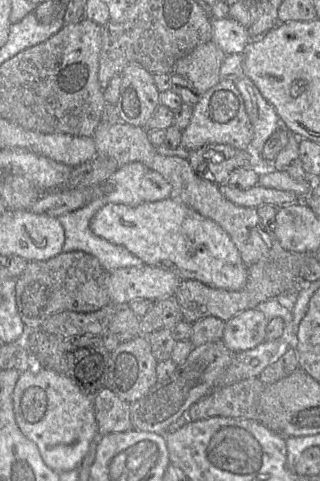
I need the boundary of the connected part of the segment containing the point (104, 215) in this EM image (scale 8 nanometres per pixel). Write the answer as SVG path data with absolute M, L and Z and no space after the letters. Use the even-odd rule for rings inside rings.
M171 197L131 207L109 203L90 223L92 232L112 244L124 246L145 265L173 271L182 280L198 280L213 288L244 288L248 267L225 230L213 220Z

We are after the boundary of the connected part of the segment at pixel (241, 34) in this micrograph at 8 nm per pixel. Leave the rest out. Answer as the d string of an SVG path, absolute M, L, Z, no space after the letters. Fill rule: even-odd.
M230 17L211 18L212 41L225 54L243 54L246 46L252 40L247 29Z

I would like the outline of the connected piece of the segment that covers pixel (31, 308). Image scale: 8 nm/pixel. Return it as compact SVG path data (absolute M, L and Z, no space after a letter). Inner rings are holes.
M82 251L62 252L47 261L29 262L15 281L15 298L20 318L28 329L40 329L47 319L64 311L98 311L111 304L108 274L95 256Z

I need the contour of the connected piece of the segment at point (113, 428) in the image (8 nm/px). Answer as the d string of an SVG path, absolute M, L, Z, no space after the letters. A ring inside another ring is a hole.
M103 388L94 397L98 435L120 433L132 429L131 404L122 400L109 388Z

